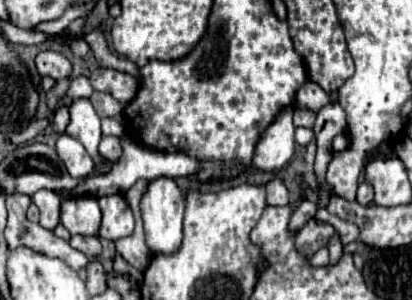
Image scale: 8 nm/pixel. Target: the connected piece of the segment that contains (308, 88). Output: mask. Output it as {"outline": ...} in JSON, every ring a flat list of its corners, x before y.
{"outline":[[307,82,297,92,297,104,295,104,295,108,309,108,309,110,317,112,319,108,325,106,325,98,327,98,327,92,321,86]]}

